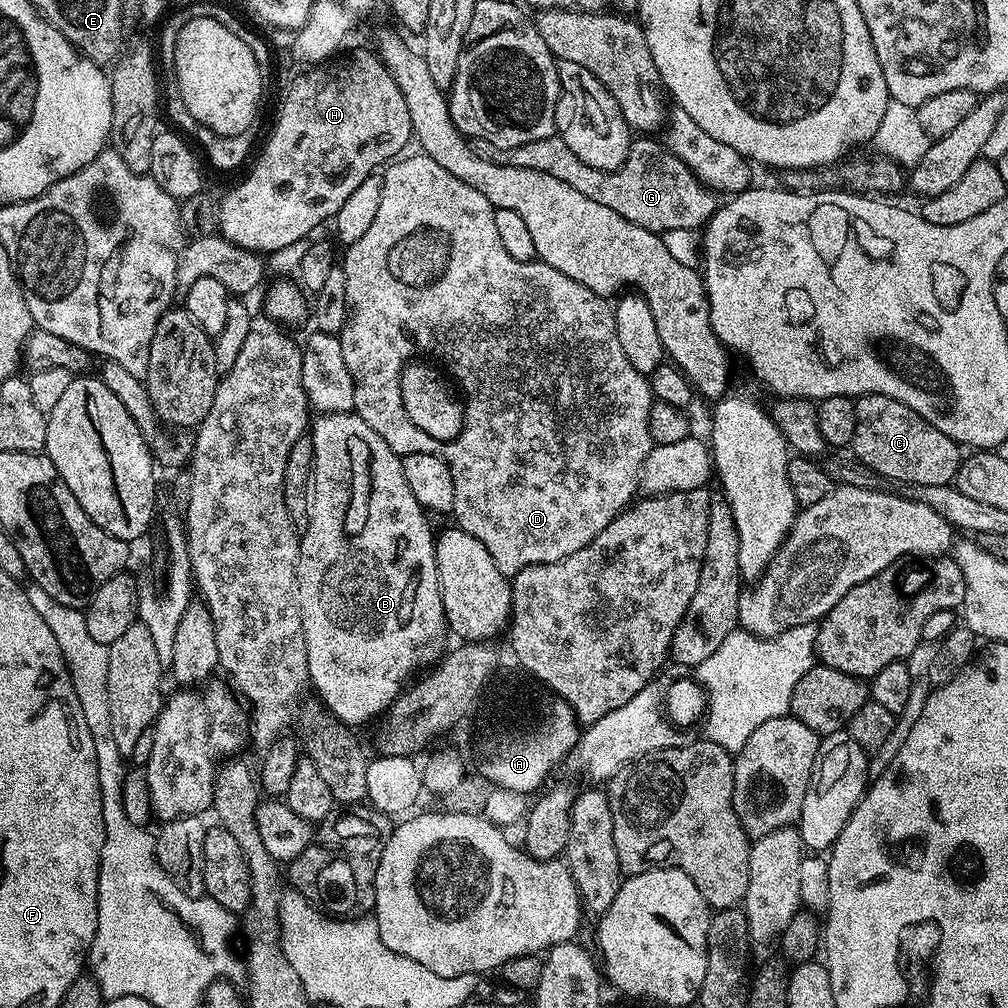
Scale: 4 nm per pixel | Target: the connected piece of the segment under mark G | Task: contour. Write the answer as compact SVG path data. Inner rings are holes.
M559 134L542 138L538 142L526 142L522 146L505 148L502 162L511 168L529 168L554 174L562 178L566 186L574 186L578 194L618 210L622 218L642 226L646 230L663 234L670 230L690 228L700 230L707 225L718 207L717 193L705 188L700 179L690 171L686 162L682 162L668 147L652 138L633 139L626 162L617 172L603 172L594 166L586 166Z

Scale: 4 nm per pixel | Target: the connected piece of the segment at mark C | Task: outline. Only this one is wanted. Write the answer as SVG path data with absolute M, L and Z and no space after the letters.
M882 394L861 396L856 400L856 425L850 452L867 468L872 468L882 478L888 476L895 482L942 486L956 479L962 459L962 448L946 438L942 430L934 430L910 406Z

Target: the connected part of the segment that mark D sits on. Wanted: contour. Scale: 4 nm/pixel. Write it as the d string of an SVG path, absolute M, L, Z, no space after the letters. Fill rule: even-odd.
M423 154L415 155L405 155L403 158L397 158L383 169L384 185L382 186L382 202L378 202L378 215L374 217L374 222L370 222L370 230L366 230L366 234L362 234L362 238L358 238L358 242L347 245L345 252L348 253L345 256L343 253L342 256L342 267L346 278L348 317L344 323L344 329L338 335L342 346L342 358L346 361L346 370L350 370L350 378L354 382L354 412L355 415L362 418L362 422L366 422L366 426L370 426L370 430L374 430L374 434L378 434L378 438L382 438L382 442L386 442L386 446L390 446L390 450L394 450L396 456L403 458L410 454L425 452L444 459L446 466L450 466L450 474L454 478L454 506L451 515L456 516L456 520L454 520L455 527L466 530L466 534L478 538L478 542L482 542L482 546L486 546L486 550L490 550L490 558L494 558L498 570L502 570L504 576L511 578L518 575L522 568L531 564L558 562L566 559L570 554L582 550L591 540L598 538L598 534L602 534L602 530L606 530L606 526L610 526L610 522L614 517L620 515L633 503L634 497L637 495L635 492L638 492L640 471L644 468L644 459L650 454L650 450L654 446L650 438L650 426L648 425L650 406L654 399L652 386L649 377L643 376L638 370L634 370L634 366L630 366L626 354L622 354L622 346L618 343L618 334L616 333L616 314L613 305L605 297L594 294L594 290L582 286L582 282L574 282L574 278L566 278L566 274L562 274L562 270L554 270L554 266L549 264L543 262L533 262L531 264L514 262L514 258L510 258L510 254L506 254L502 241L498 239L498 230L494 227L496 209L492 207L492 203L482 194L478 194L478 190L474 190L474 186L466 186L466 182L454 178L454 174L450 174L450 170L442 170L442 166L438 166L438 162L434 162L434 158ZM415 352L433 352L434 355L441 356L448 363L449 370L460 379L460 384L464 387L465 394L468 395L468 400L463 401L464 429L454 440L442 441L438 438L430 438L430 434L426 434L418 426L414 426L410 414L406 414L406 406L402 402L402 394L400 393L400 374L404 371L405 364L415 357L412 356Z

